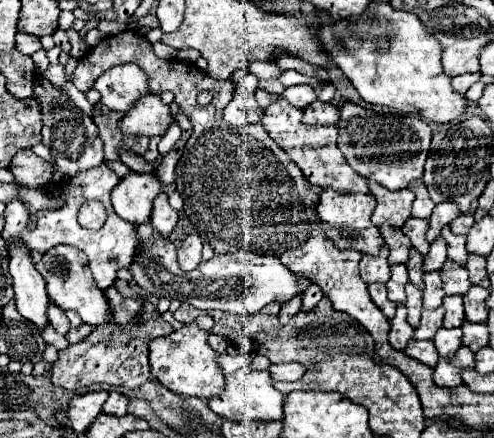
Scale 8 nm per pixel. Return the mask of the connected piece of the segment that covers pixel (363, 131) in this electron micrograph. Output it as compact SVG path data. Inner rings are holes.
M344 102L338 122L338 146L348 164L368 180L376 180L388 190L406 188L412 180L422 178L424 162L430 148L432 128L418 116L376 112L370 106Z

